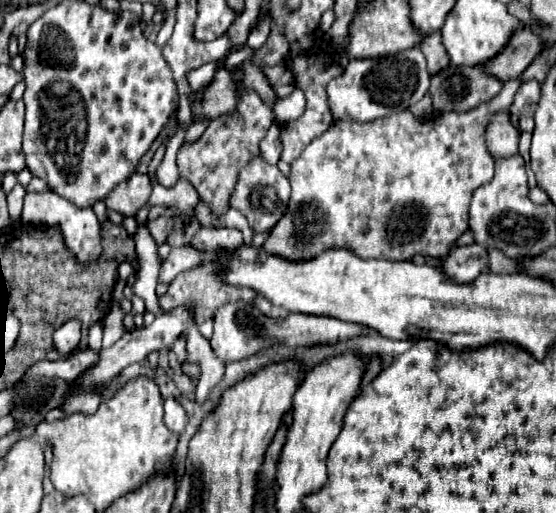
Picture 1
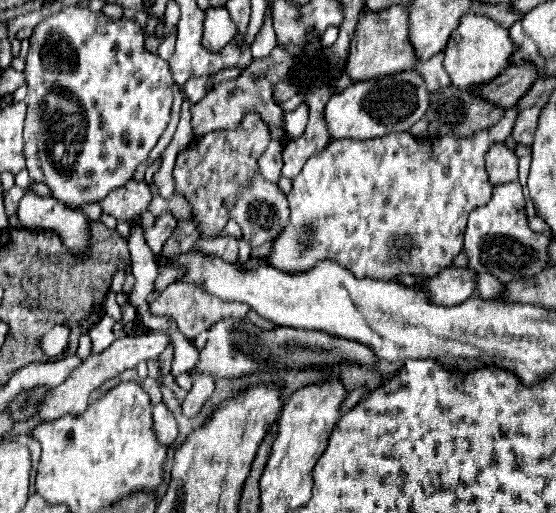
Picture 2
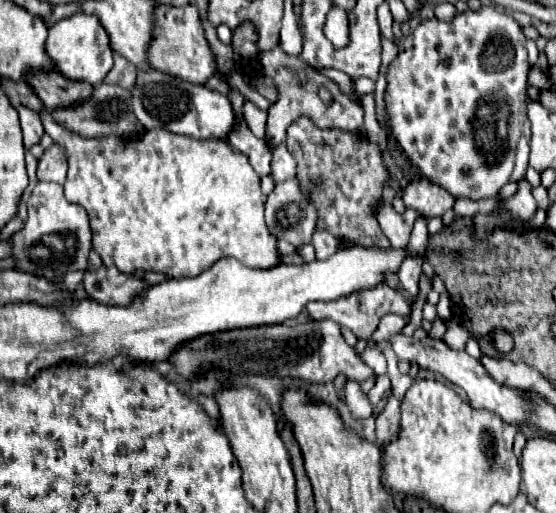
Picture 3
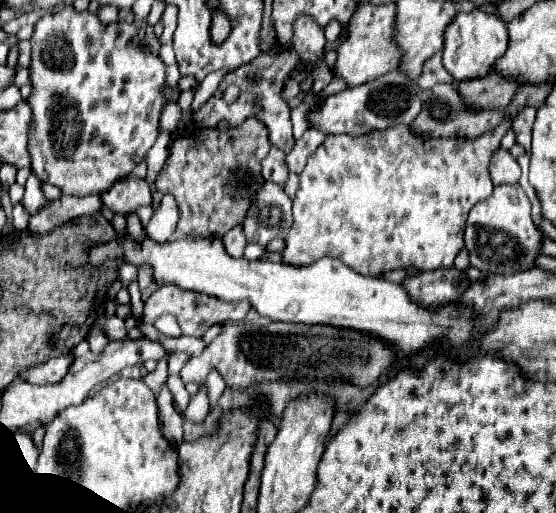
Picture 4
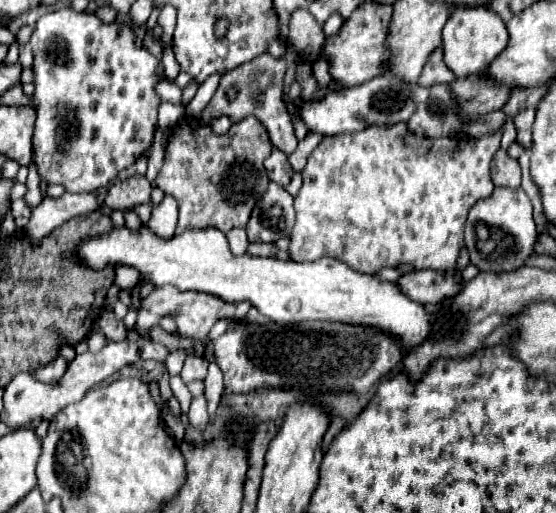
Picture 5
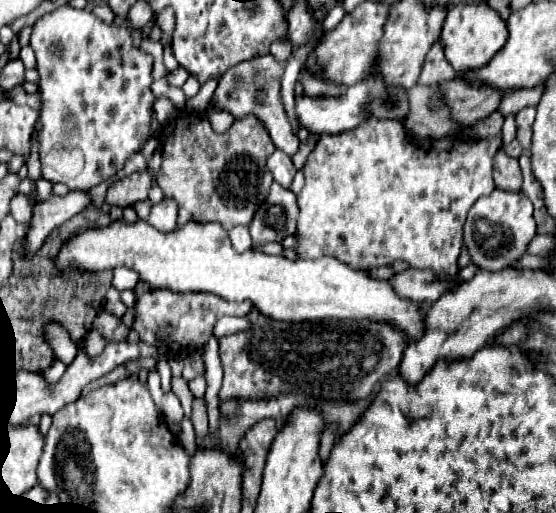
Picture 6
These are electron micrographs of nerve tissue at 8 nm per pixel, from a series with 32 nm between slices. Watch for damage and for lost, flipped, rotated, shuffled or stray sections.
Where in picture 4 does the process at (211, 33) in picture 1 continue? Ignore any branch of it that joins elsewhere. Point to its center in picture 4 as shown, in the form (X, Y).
(221, 27)

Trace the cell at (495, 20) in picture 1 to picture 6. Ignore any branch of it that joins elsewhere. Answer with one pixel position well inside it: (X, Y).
(472, 35)

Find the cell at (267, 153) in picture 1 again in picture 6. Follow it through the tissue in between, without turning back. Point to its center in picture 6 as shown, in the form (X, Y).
(280, 164)

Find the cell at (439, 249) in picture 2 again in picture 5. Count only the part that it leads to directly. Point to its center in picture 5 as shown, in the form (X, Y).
(376, 199)

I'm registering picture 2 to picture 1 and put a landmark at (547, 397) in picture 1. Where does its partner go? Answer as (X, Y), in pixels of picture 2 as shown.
(534, 424)

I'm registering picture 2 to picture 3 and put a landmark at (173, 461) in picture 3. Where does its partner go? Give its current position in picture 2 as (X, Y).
(382, 461)

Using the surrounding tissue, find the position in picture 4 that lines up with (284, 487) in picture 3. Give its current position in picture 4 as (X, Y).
(271, 487)

